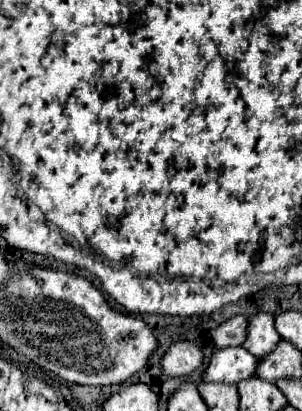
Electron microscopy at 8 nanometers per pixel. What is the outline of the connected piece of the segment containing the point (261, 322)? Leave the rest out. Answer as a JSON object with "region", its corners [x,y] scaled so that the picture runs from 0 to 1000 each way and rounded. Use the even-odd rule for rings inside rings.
{"region":[[[854,762],[854,766],[828,771],[821,825],[808,835],[808,849],[868,873],[874,864],[894,864],[914,849],[927,825],[934,820],[921,815],[921,805],[907,796],[907,766]]]}

